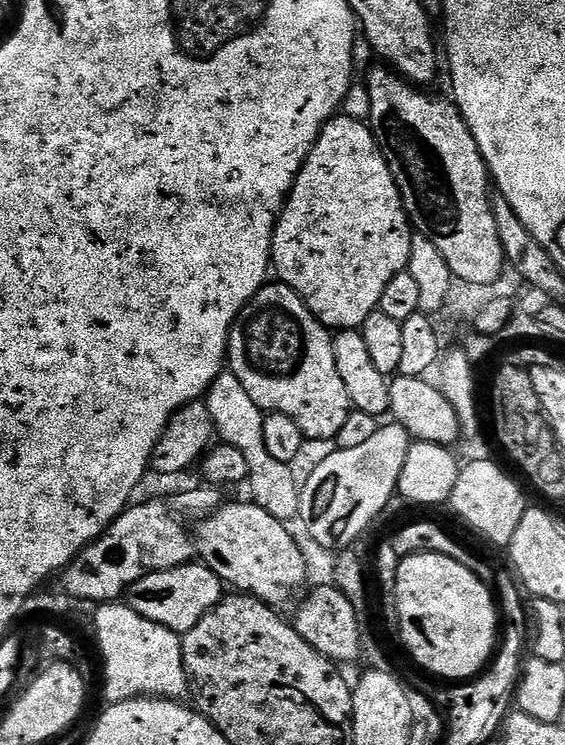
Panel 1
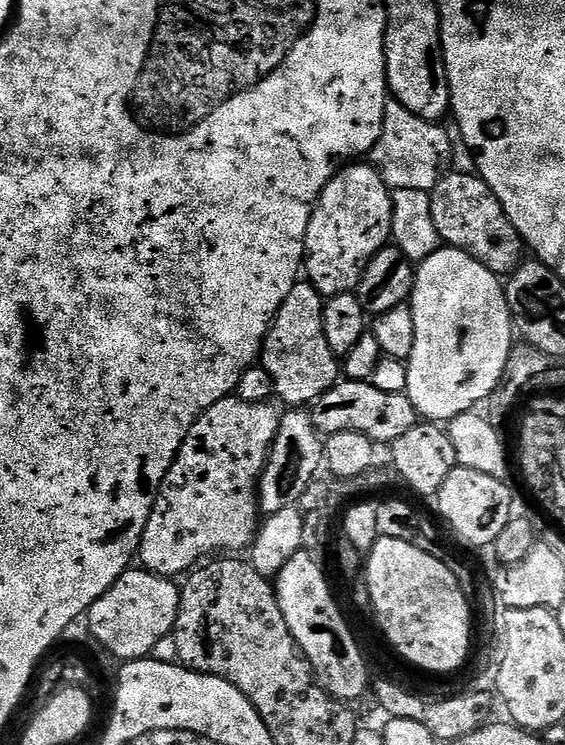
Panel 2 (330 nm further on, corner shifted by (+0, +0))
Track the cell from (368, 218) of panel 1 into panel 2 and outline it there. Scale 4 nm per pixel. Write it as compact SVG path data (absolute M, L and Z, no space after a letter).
M352 162L337 171L336 177L324 187L320 195L320 201L316 207L312 209L312 217L310 218L310 226L306 230L306 238L304 239L304 266L303 271L306 273L307 279L320 291L320 295L327 298L329 296L337 296L343 292L355 293L356 287L360 284L362 274L366 270L366 266L374 258L374 254L378 254L382 249L389 247L392 240L392 192L384 184L384 179L380 177L380 173L372 167L368 162Z

